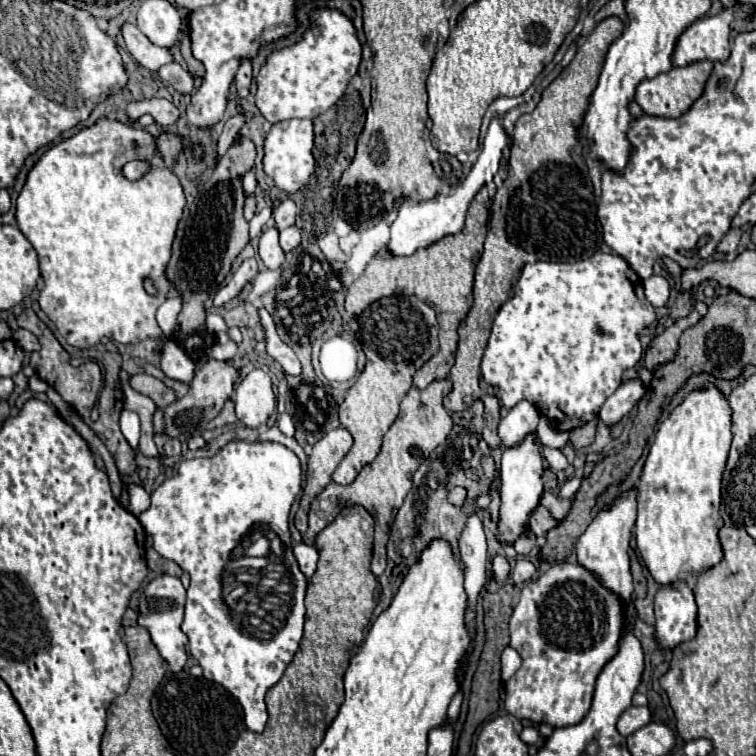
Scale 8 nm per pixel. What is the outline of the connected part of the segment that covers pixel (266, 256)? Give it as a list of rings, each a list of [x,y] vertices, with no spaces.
[[[274,226],[268,228],[260,236],[258,252],[260,252],[260,258],[262,258],[262,262],[266,264],[268,270],[278,270],[284,264],[284,252],[282,252],[282,248],[278,244],[278,230]]]

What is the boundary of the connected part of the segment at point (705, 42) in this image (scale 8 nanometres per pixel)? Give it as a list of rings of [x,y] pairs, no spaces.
[[[736,6],[726,8],[718,16],[704,16],[692,22],[680,36],[672,52],[674,66],[686,66],[696,60],[726,60],[730,56],[728,26]]]

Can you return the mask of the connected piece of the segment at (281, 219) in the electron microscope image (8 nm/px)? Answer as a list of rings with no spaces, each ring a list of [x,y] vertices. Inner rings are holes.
[[[290,198],[284,200],[284,202],[280,202],[274,208],[274,220],[276,220],[276,228],[278,230],[284,230],[284,228],[292,226],[294,220],[296,220],[296,204]]]

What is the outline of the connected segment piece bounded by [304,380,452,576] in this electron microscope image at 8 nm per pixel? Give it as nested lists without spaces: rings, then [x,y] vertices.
[[[436,380],[424,390],[418,390],[418,388],[408,390],[408,394],[404,396],[404,400],[400,404],[400,414],[398,414],[396,422],[390,426],[390,430],[386,432],[382,450],[376,456],[376,460],[366,464],[352,484],[342,486],[342,484],[332,482],[314,498],[312,506],[310,506],[310,514],[308,514],[310,526],[304,534],[304,544],[312,546],[318,532],[322,528],[326,528],[346,504],[358,504],[370,512],[370,516],[374,518],[374,524],[376,524],[374,526],[376,542],[374,542],[372,572],[376,576],[380,576],[386,570],[386,544],[388,544],[390,524],[394,520],[394,510],[403,503],[411,490],[412,474],[422,464],[422,458],[426,458],[436,446],[440,446],[446,440],[448,432],[452,430],[452,418],[450,418],[448,410],[442,406],[444,392],[450,392],[448,380]]]

